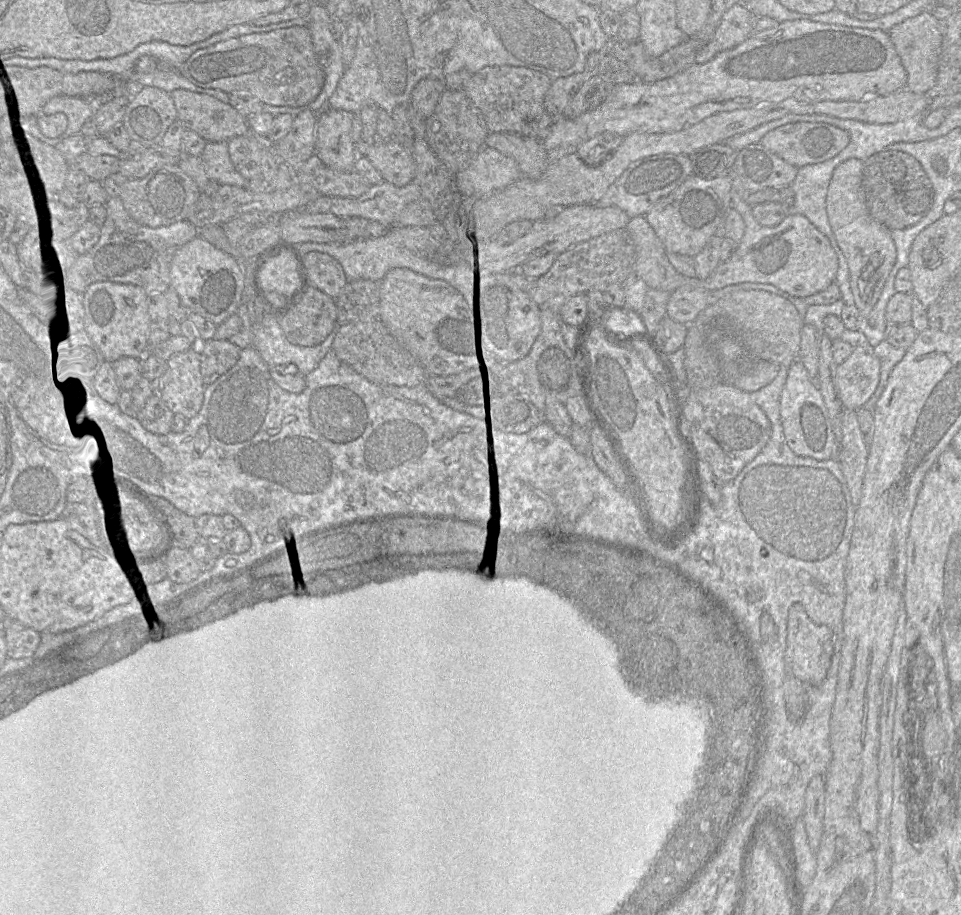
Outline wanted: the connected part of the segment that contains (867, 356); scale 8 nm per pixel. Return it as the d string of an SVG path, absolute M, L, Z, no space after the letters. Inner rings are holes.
M869 343L853 348L850 356L837 366L837 385L845 409L857 410L870 399L880 378L880 361Z

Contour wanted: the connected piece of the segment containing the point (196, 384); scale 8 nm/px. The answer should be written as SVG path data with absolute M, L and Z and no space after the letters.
M198 344L176 353L167 361L158 394L174 413L187 420L201 409L206 385L201 375L201 354Z

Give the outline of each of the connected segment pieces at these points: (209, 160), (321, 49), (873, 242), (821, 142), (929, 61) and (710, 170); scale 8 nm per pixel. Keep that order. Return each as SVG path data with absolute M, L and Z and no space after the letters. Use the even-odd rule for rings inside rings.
M228 141L207 142L202 153L208 178L220 185L247 187L247 180L235 169L228 151Z
M312 3L307 17L313 49L318 57L319 65L325 74L323 89L318 97L306 106L292 108L264 104L262 108L263 112L270 113L274 116L291 114L293 117L296 117L305 110L310 110L314 113L321 112L343 76L345 65L341 47L329 28L329 21L332 16L328 14L324 5Z
M850 158L833 171L826 198L829 224L849 267L851 291L857 311L868 316L896 262L891 230L874 220L867 209L862 186L863 161Z
M794 122L769 131L760 144L767 150L797 168L818 164L835 157L849 143L849 134L830 124L821 122Z
M924 11L895 25L889 32L890 39L907 72L906 88L917 94L926 94L936 81L942 35L940 20L931 11Z
M715 144L695 151L689 158L693 175L703 179L714 179L732 172L737 152L726 144Z

